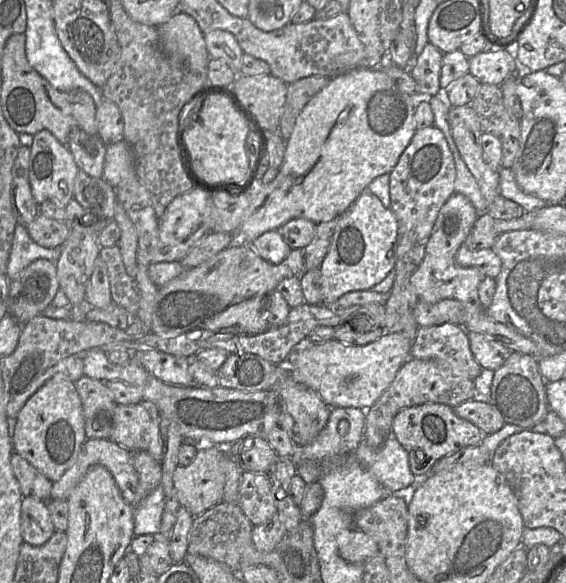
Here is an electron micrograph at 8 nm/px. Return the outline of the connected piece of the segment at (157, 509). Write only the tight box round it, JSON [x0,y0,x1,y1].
[134,484,165,535]

